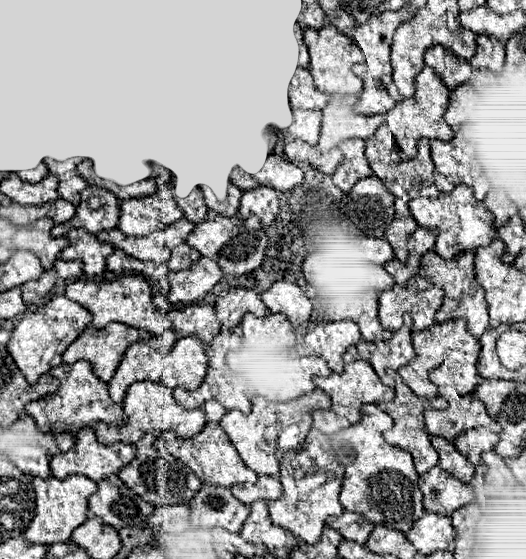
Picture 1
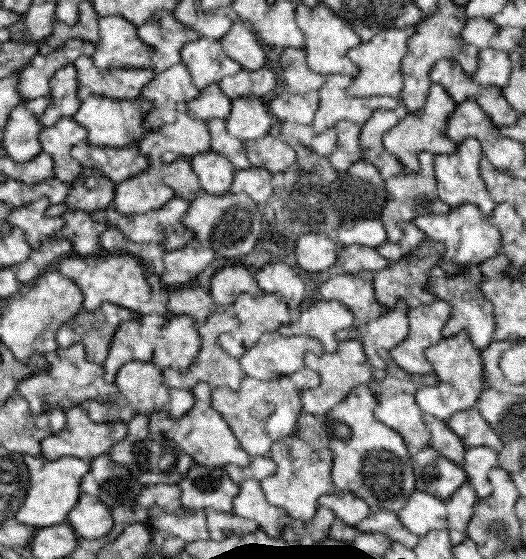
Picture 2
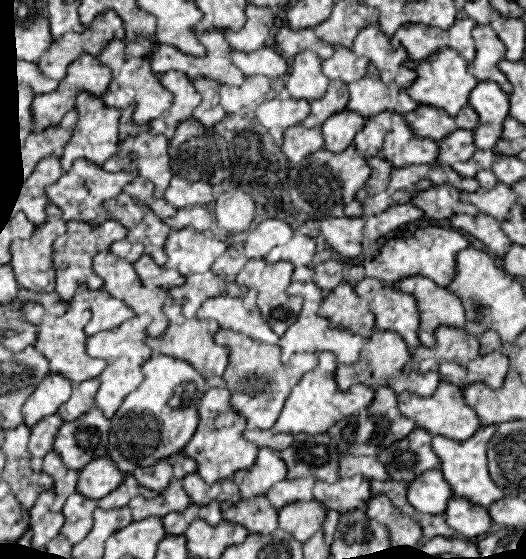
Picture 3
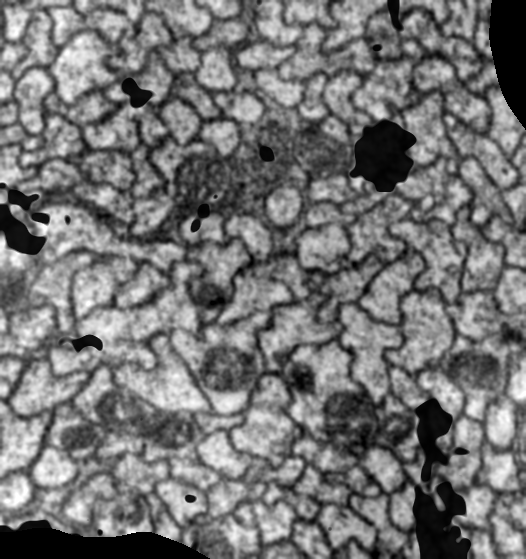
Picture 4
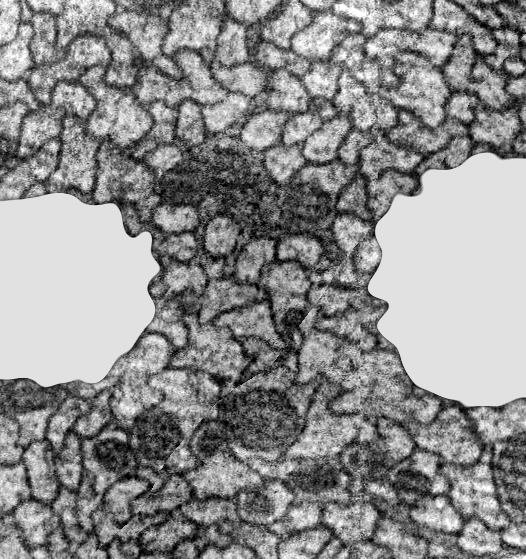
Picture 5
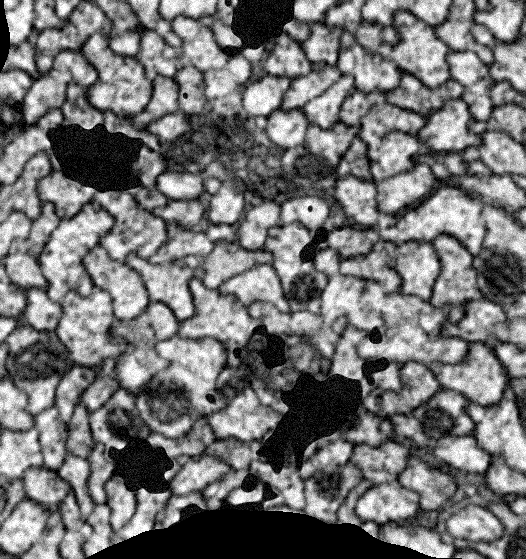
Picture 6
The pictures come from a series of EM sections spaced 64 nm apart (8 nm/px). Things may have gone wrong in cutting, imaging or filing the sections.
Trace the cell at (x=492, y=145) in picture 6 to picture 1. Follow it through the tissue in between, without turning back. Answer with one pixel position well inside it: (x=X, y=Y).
(x=37, y=237)

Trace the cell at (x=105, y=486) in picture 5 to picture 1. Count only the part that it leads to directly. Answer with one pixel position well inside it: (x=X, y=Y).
(x=443, y=494)

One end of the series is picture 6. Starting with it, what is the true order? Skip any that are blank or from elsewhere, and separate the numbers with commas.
6, 5, 4, 3, 2, 1

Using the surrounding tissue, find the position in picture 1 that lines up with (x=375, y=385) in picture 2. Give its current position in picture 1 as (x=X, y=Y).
(x=381, y=402)

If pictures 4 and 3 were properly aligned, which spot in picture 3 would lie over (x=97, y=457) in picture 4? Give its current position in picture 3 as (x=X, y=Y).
(x=389, y=476)

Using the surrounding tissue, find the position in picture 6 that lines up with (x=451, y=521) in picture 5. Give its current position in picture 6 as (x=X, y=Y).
(x=476, y=463)

